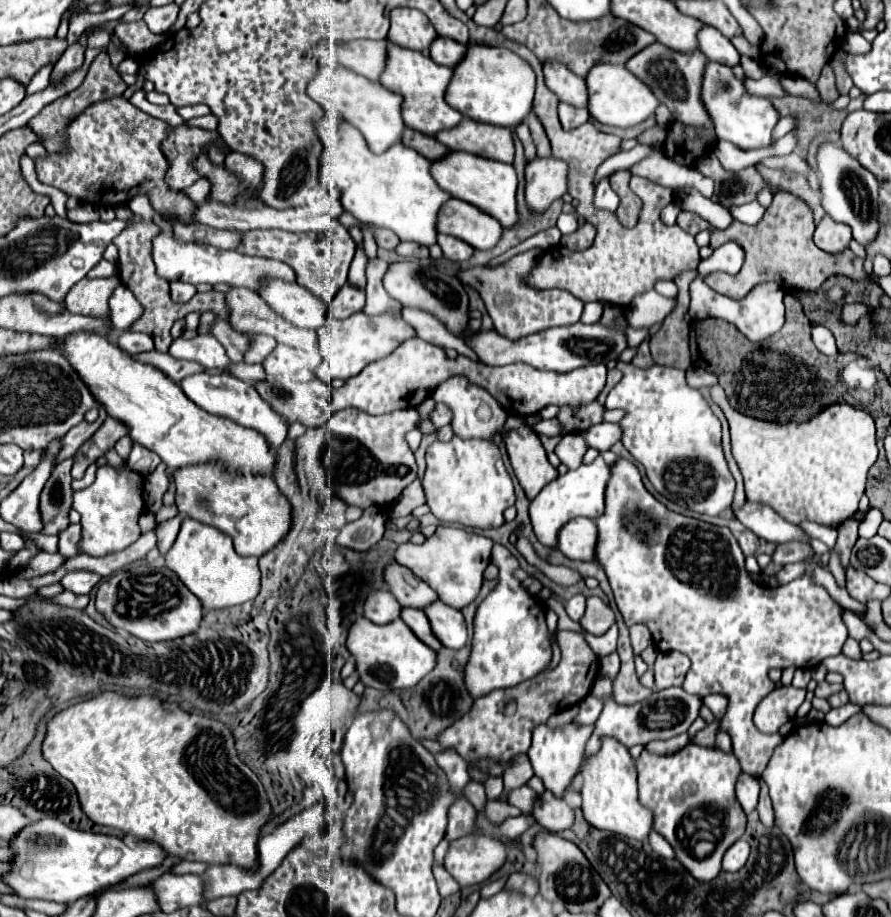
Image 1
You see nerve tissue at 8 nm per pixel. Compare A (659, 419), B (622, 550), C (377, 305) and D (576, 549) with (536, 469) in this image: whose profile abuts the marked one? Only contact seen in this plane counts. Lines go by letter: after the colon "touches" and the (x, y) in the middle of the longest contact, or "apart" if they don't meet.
A: apart
B: apart
C: apart
D: apart

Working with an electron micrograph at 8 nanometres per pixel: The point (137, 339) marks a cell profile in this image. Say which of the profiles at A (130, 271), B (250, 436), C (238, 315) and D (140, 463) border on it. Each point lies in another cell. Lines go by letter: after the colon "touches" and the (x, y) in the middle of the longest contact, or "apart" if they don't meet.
A: touches (148, 334)
B: touches (123, 349)
C: apart
D: apart

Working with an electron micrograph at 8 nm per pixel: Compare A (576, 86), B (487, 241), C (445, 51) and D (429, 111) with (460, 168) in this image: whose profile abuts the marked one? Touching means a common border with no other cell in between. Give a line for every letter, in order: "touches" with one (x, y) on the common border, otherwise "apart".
A: apart
B: touches (478, 208)
C: apart
D: apart

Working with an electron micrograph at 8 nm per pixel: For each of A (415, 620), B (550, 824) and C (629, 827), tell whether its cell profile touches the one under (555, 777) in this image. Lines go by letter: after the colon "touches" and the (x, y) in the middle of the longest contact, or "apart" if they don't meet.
A: apart
B: touches (553, 794)
C: touches (580, 765)

